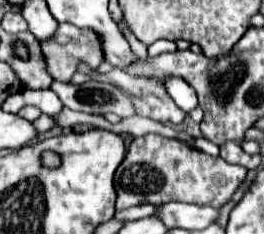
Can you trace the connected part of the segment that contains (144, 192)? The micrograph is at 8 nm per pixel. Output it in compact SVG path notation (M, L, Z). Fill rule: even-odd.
M144 134L134 138L124 162L114 176L114 188L118 194L116 210L124 210L136 204L162 204L162 202L190 202L210 204L220 208L226 204L240 182L246 178L244 166L234 166L222 158L204 154L178 138L164 138L160 134Z

